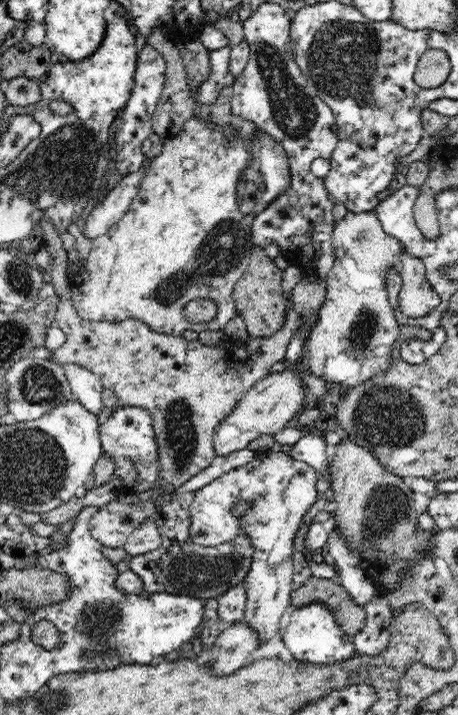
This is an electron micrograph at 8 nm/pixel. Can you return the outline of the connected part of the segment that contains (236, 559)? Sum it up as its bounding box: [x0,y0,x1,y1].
[129,491,254,599]

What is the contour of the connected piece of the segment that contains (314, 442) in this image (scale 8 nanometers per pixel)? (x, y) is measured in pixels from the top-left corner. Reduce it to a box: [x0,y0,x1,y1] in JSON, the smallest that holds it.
[288,434,332,488]

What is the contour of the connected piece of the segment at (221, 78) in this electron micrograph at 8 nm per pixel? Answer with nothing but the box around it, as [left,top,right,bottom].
[197,47,235,105]

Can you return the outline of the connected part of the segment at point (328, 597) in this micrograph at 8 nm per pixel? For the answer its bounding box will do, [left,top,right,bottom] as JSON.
[290,576,365,640]

